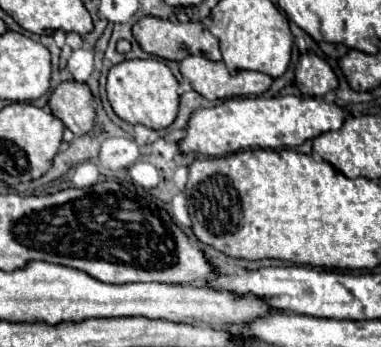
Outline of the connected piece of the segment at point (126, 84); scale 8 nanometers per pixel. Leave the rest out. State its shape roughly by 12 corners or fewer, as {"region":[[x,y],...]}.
{"region":[[159,59],[107,75],[107,99],[127,123],[165,129],[179,83]]}

